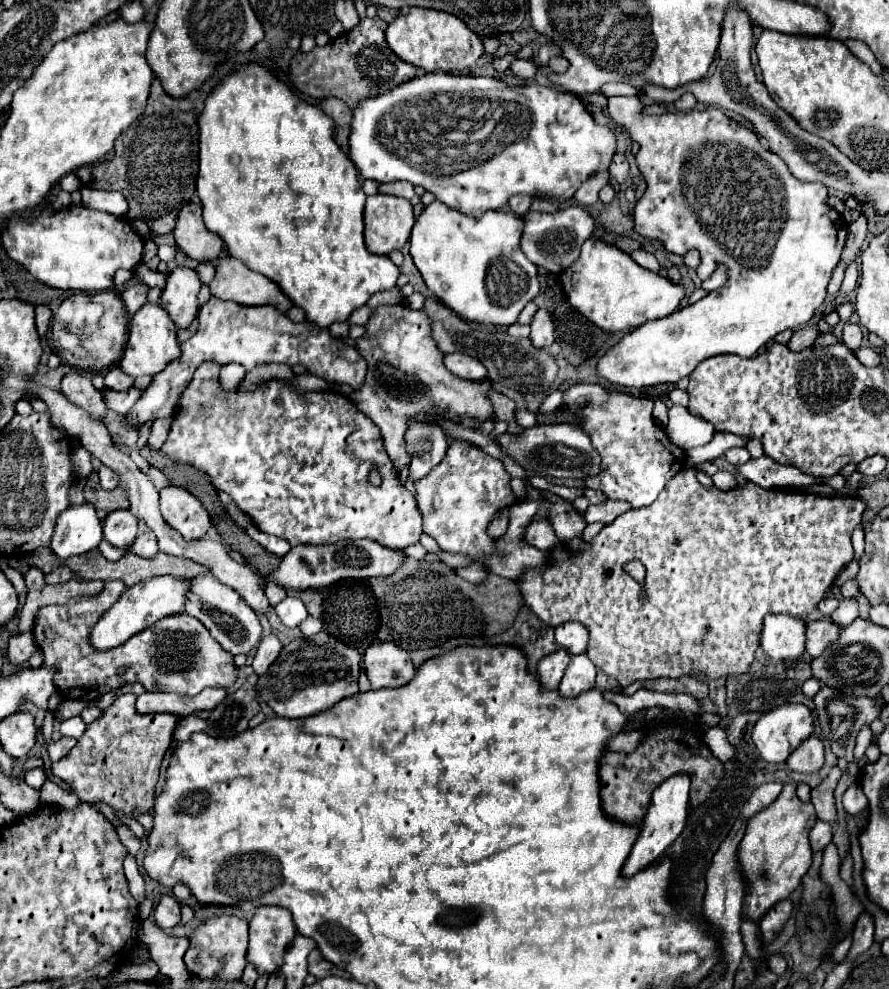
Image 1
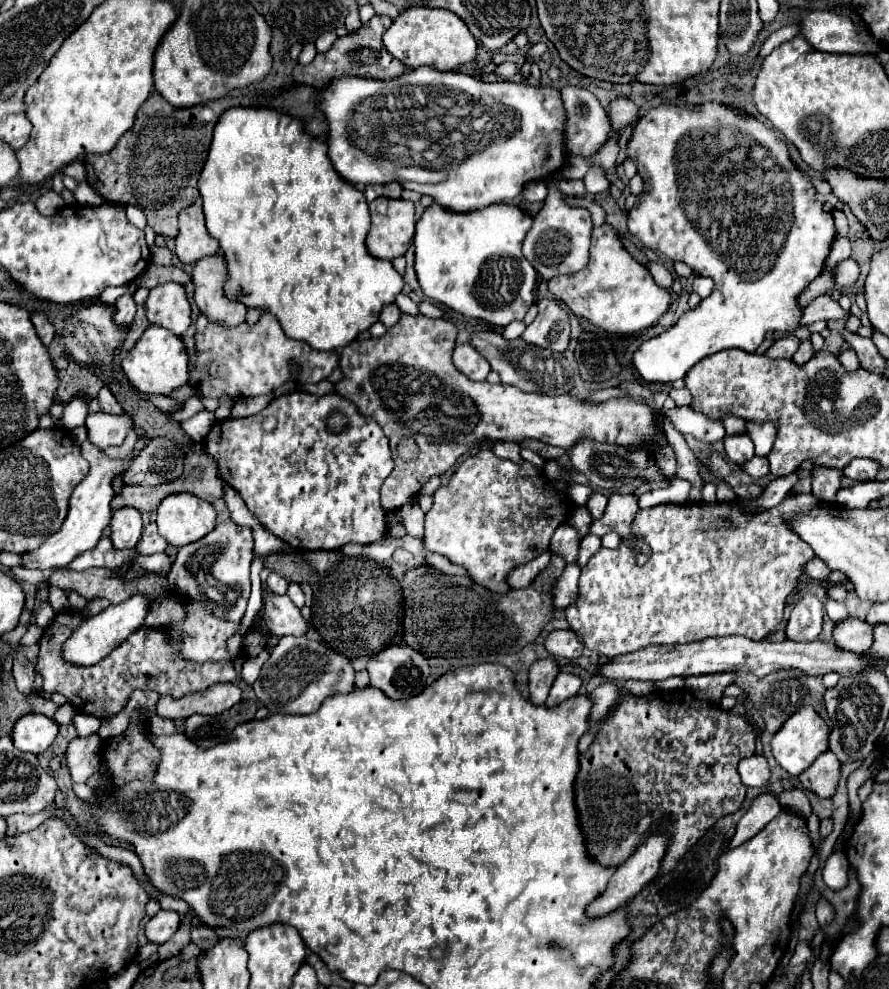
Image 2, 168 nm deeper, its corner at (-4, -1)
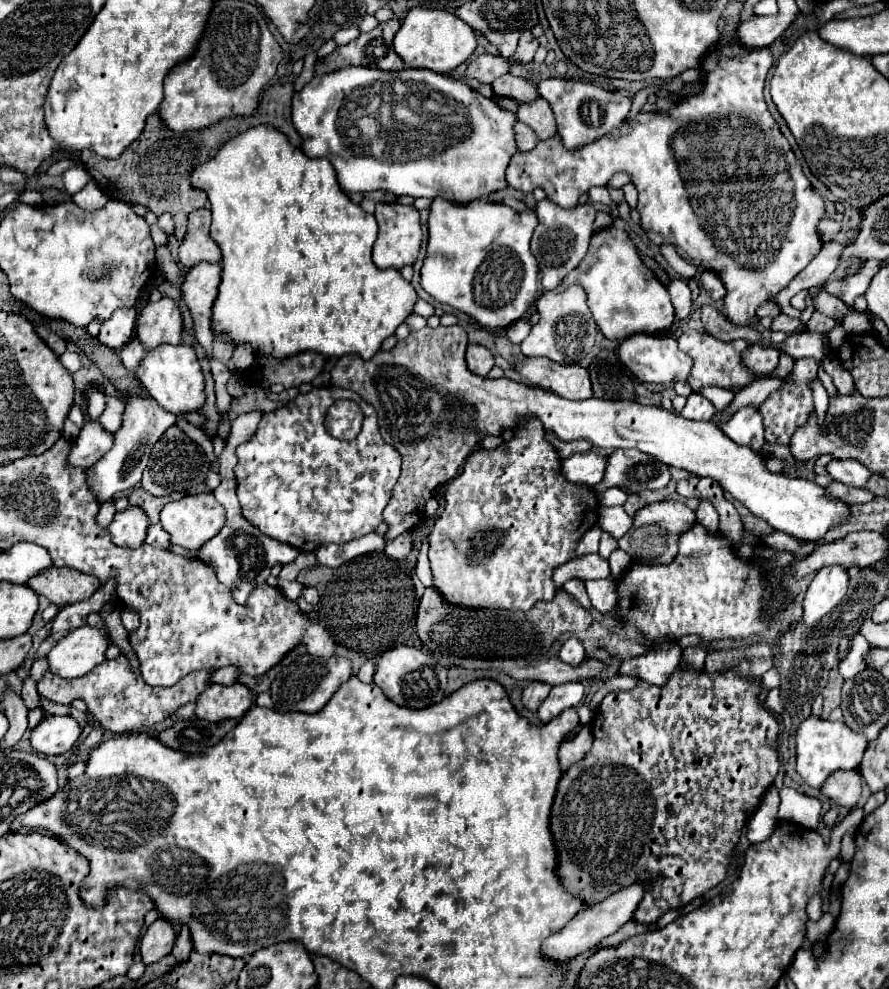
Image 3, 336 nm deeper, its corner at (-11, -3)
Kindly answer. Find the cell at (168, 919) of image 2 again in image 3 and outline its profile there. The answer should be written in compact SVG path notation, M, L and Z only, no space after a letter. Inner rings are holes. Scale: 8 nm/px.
M159 917L153 925L149 925L145 935L141 937L143 963L151 965L151 963L157 963L161 957L169 955L175 945L175 939L177 939L175 927L167 919Z

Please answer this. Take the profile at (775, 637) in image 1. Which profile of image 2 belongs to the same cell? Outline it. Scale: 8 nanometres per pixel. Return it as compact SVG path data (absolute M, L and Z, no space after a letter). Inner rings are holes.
M806 593L792 609L786 625L786 637L790 641L816 641L822 631L824 607L814 593Z

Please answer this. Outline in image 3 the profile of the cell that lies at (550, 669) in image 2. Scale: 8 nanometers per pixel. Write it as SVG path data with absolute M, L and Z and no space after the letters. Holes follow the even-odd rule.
M531 681L525 687L525 691L523 691L523 703L525 703L525 707L531 709L531 711L537 711L537 707L547 699L549 691L551 691L551 685L541 683L541 681Z

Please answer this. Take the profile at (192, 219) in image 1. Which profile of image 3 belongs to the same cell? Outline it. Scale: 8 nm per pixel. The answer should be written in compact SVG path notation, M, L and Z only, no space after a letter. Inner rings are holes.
M197 209L189 215L187 235L179 247L179 261L185 267L193 267L201 261L209 263L221 261L221 249L209 235L209 223L211 223L209 209Z

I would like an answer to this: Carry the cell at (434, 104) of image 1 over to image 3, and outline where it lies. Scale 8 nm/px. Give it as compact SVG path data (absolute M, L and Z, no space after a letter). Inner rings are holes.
M347 67L343 71L335 71L331 75L321 75L321 77L313 77L311 83L307 83L299 93L295 93L293 97L293 125L295 129L301 133L303 137L303 151L311 157L327 157L331 161L331 165L337 171L337 179L339 185L345 193L369 193L375 189L383 189L389 191L393 195L411 195L411 197L427 197L427 199L447 199L451 203L459 203L459 205L467 205L475 199L481 197L489 197L491 193L503 191L509 187L507 179L505 179L505 171L507 165L511 161L511 157L515 153L519 153L517 149L517 135L515 135L515 123L517 123L517 115L511 111L501 109L501 105L491 99L491 97L483 97L481 93L477 93L475 89L471 89L463 79L453 79L449 75L431 71L431 69L401 69L401 71L379 71L379 69L369 69L369 67Z

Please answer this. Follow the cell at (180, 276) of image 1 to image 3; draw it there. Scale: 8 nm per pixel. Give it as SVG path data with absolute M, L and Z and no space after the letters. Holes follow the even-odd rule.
M171 297L147 303L137 321L137 337L147 351L159 343L179 345L183 337L183 317L177 303Z

